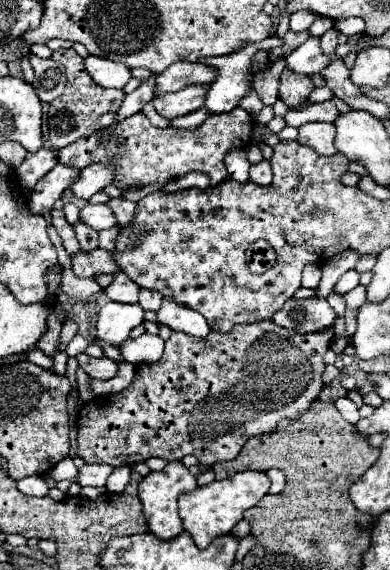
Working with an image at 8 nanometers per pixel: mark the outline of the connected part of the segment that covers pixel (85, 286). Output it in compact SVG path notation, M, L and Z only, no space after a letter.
M53 226L47 228L47 234L49 234L49 240L51 240L53 248L55 248L57 254L59 254L59 264L61 264L61 268L63 268L61 288L63 288L63 292L69 296L69 300L71 300L71 302L73 302L73 300L87 300L89 296L101 292L103 288L101 288L97 282L75 278L75 274L73 274L73 270L71 270L71 258L69 258L69 254L65 252L65 248L63 248L63 244L61 244L61 238L59 238L59 234L55 234L55 228L53 228Z

